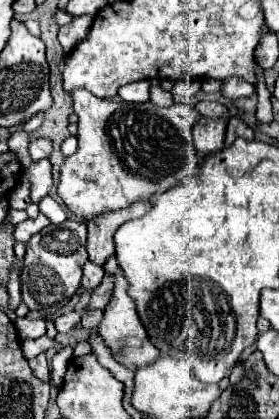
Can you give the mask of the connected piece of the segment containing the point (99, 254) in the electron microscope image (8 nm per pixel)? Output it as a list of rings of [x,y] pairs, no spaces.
[[[136,202],[124,210],[102,214],[88,224],[88,260],[102,266],[114,254],[114,232],[128,220],[140,218],[150,210],[150,202]]]

